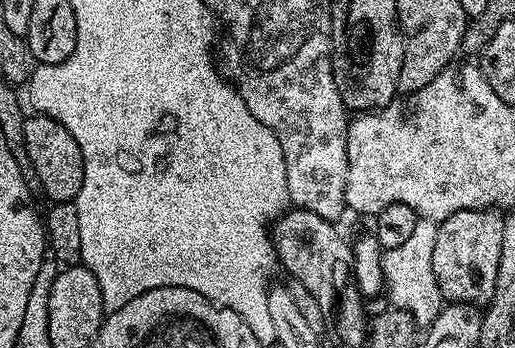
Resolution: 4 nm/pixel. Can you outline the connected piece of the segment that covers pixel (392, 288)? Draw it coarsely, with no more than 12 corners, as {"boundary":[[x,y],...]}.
{"boundary":[[435,222],[382,255],[389,304],[429,327],[444,304],[432,271]]}

